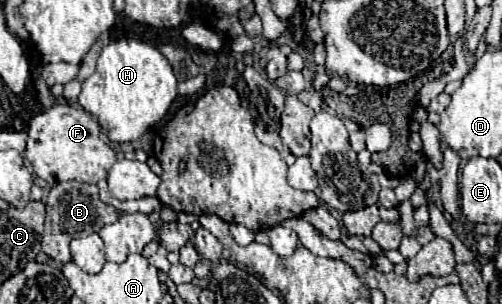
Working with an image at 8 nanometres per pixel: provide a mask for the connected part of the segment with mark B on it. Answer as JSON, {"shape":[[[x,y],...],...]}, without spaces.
{"shape":[[[78,181],[58,183],[48,193],[48,201],[46,201],[46,225],[44,225],[44,237],[42,237],[42,251],[50,255],[54,261],[68,263],[70,261],[70,241],[74,239],[74,235],[98,233],[104,225],[116,222],[120,214],[120,211],[112,205],[100,203],[96,185],[86,185]]]}

